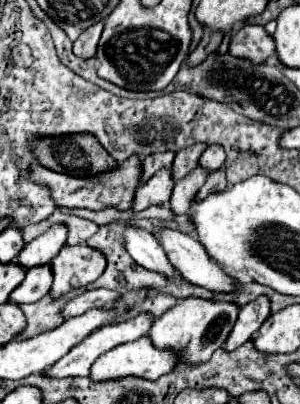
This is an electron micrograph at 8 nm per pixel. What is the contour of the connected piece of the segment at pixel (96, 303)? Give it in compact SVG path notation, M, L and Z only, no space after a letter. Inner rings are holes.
M92 289L92 291L86 291L86 293L78 295L76 299L72 299L64 307L64 317L84 315L84 311L90 311L90 309L108 309L120 297L122 295L118 291L108 291L108 289Z

